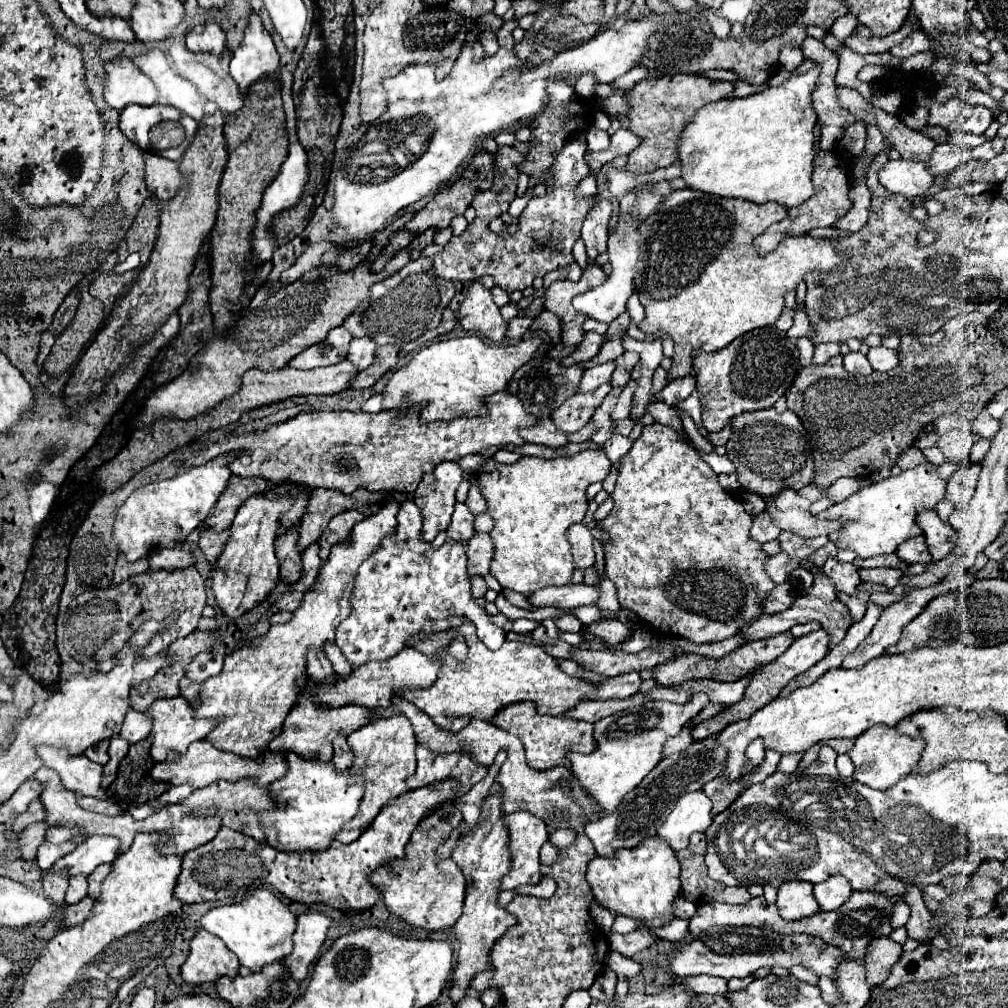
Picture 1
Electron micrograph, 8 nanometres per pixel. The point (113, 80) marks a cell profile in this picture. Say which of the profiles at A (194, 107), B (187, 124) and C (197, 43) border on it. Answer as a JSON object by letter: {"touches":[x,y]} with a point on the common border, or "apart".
{"A":{"touches":[145,74]},"B":{"touches":[137,104]},"C":"apart"}

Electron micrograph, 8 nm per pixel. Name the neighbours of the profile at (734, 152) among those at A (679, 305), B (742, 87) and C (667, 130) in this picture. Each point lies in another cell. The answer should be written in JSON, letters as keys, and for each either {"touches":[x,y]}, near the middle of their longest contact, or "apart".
{"A":{"touches":[739,198]},"B":{"touches":[749,94]},"C":{"touches":[691,120]}}

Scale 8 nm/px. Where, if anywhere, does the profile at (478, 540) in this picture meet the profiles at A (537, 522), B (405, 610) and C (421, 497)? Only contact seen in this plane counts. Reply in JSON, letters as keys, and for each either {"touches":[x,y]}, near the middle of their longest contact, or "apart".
{"A":{"touches":[494,550]},"B":{"touches":[468,558]},"C":"apart"}

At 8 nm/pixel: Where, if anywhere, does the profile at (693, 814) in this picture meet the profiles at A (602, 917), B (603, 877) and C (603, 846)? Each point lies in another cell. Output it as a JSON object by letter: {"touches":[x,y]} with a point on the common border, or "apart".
{"A":"apart","B":{"touches":[666,842]},"C":{"touches":[673,808]}}

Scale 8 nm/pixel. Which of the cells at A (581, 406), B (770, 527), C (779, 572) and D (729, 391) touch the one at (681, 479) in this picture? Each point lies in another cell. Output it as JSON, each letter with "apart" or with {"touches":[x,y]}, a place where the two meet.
{"A":"apart","B":{"touches":[750,533]},"C":{"touches":[767,572]},"D":"apart"}

